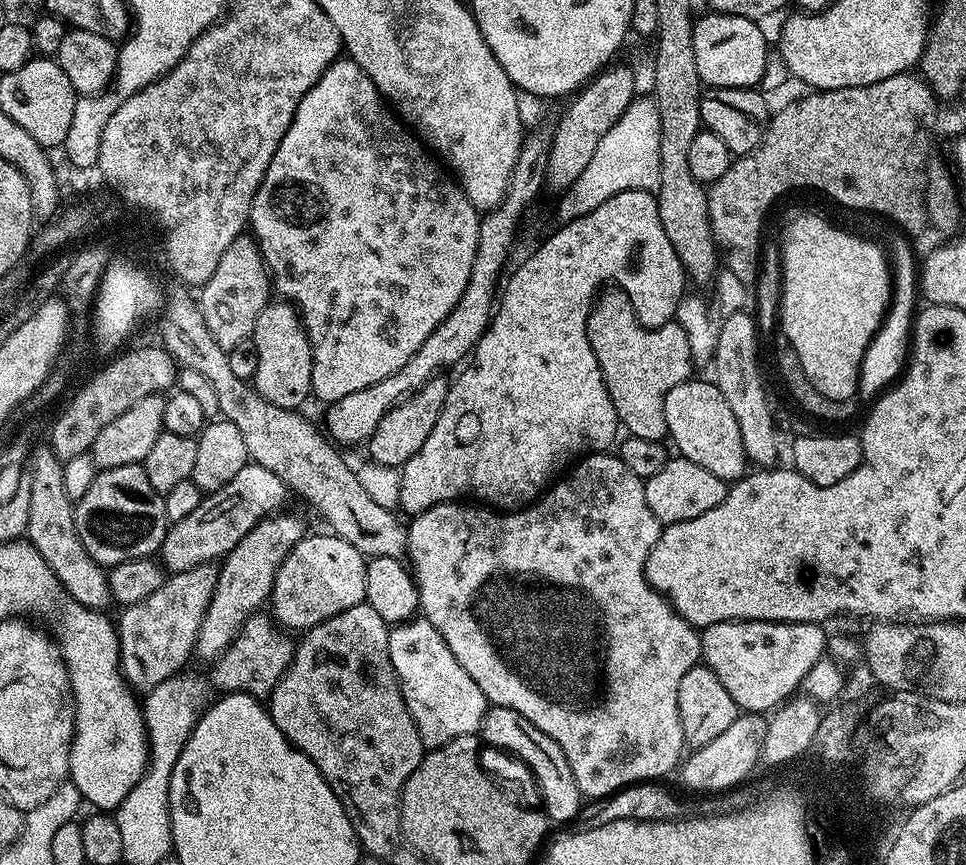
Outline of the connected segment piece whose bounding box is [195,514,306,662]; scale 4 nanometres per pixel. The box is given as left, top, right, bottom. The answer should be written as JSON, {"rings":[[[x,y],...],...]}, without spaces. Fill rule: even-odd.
{"rings":[[[273,514],[258,522],[258,526],[254,526],[254,530],[250,530],[250,534],[246,534],[246,538],[242,538],[242,542],[223,557],[206,618],[202,618],[202,626],[196,635],[195,655],[201,656],[205,662],[217,660],[234,642],[244,623],[259,609],[256,607],[271,597],[274,578],[282,562],[290,550],[294,550],[296,543],[304,539],[306,529],[303,522],[296,516],[284,515]]]}

